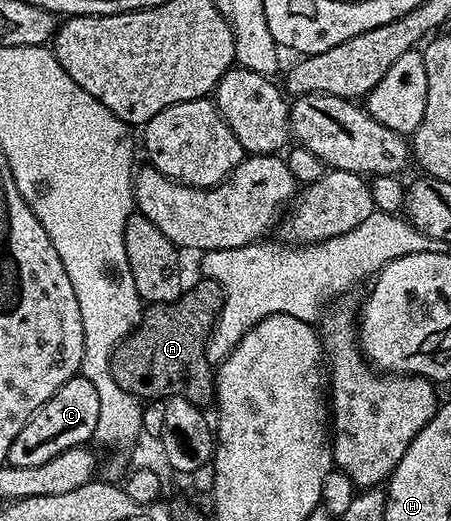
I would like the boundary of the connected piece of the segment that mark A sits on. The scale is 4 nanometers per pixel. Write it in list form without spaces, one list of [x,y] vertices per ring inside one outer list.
[[[198,278],[193,288],[182,290],[181,296],[170,303],[150,303],[144,308],[141,322],[122,343],[113,348],[111,373],[123,390],[142,401],[169,399],[181,395],[196,407],[205,409],[215,399],[215,371],[207,357],[209,335],[223,309],[223,289],[213,279]]]

